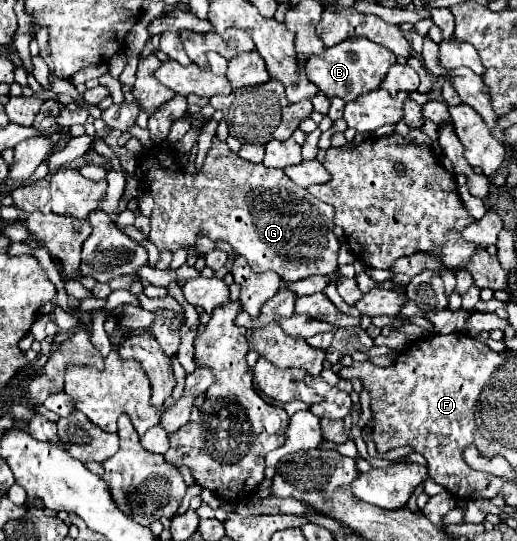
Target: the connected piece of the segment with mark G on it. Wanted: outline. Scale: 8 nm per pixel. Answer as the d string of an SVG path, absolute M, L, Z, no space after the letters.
M213 137L213 145L207 153L205 165L197 175L185 173L179 165L173 165L171 149L155 143L141 155L139 163L139 179L147 193L153 195L155 207L151 215L151 233L149 241L159 251L191 249L197 241L197 235L203 233L211 241L227 241L233 251L247 259L255 273L275 271L283 281L299 281L311 275L333 275L337 271L337 251L339 241L333 233L333 209L321 199L313 197L307 189L289 181L289 177L281 169L269 169L263 163L251 165L237 157L227 143Z

